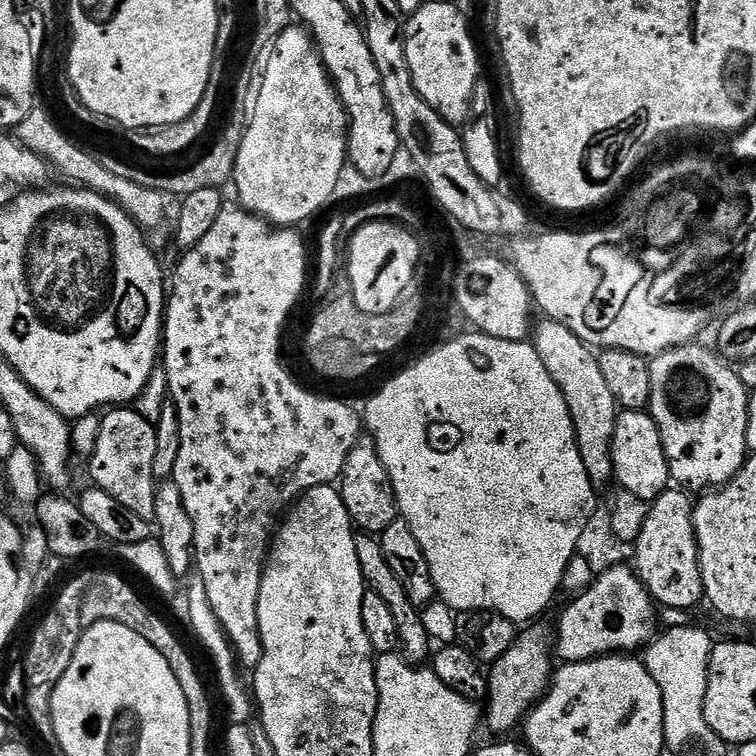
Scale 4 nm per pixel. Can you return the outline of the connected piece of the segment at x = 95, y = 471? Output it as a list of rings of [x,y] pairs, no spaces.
[[[116,406],[103,413],[98,430],[98,446],[94,446],[94,454],[90,457],[91,483],[110,494],[110,498],[122,502],[122,506],[134,510],[138,518],[152,522],[156,518],[154,498],[158,487],[154,478],[156,425],[134,409],[132,406]]]

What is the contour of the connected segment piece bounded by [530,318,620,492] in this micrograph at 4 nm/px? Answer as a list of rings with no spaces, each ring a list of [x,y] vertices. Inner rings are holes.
[[[541,319],[535,325],[530,336],[530,343],[538,350],[538,358],[542,358],[542,366],[546,366],[546,374],[554,378],[554,382],[562,390],[566,400],[571,421],[574,422],[575,440],[578,442],[579,454],[587,476],[598,492],[613,481],[612,444],[614,427],[620,407],[602,375],[602,368],[597,353],[572,330],[562,326],[557,320]]]

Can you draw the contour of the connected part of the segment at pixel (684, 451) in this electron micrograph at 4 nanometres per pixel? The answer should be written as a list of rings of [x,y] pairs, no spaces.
[[[700,342],[683,344],[651,357],[650,402],[647,411],[658,426],[658,434],[666,450],[669,477],[681,489],[700,494],[705,490],[723,488],[738,474],[749,455],[746,442],[749,395],[750,391],[740,381],[737,369],[718,351],[711,347],[703,348]]]

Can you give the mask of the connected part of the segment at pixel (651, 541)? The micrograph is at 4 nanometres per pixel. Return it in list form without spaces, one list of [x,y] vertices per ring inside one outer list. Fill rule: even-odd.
[[[676,486],[668,487],[657,500],[648,505],[646,522],[642,525],[642,534],[638,534],[636,539],[636,553],[630,559],[630,564],[657,605],[692,608],[699,600],[705,599],[702,570],[698,562],[698,544],[692,522],[693,507],[693,497]]]

